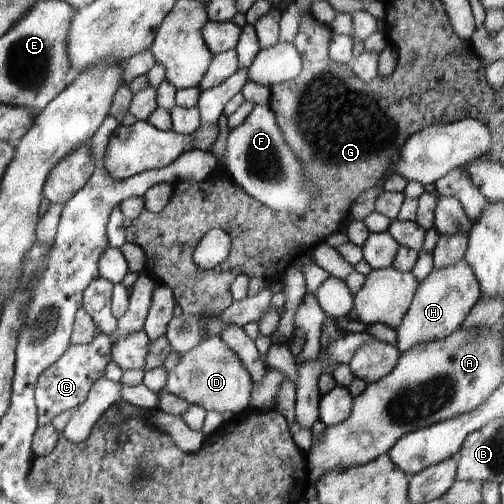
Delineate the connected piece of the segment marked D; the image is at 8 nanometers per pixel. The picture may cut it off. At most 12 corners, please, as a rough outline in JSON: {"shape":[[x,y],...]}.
{"shape":[[206,335],[168,390],[210,411],[246,410],[251,373],[222,335]]}

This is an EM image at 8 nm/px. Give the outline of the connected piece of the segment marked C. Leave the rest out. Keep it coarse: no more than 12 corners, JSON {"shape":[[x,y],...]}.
{"shape":[[115,340],[73,344],[40,377],[39,426],[83,405]]}

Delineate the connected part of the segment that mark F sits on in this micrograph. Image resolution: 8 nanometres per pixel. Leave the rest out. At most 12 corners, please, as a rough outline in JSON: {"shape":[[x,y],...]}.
{"shape":[[265,102],[220,160],[248,196],[302,214],[316,198]]}

